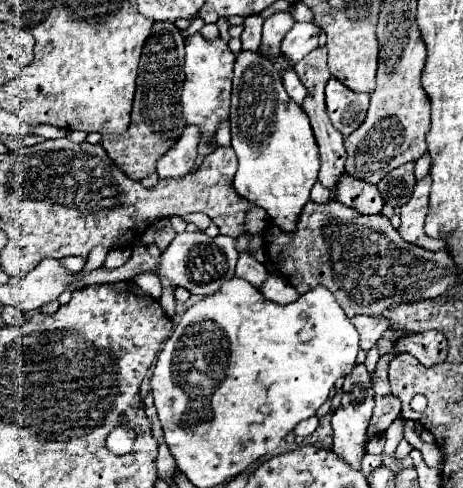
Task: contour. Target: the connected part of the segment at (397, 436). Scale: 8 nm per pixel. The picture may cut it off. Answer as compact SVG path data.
M398 418L398 420L394 420L394 424L386 430L386 448L384 448L384 454L382 456L388 456L388 454L392 454L394 450L396 450L396 446L398 446L398 442L404 438L404 418Z

